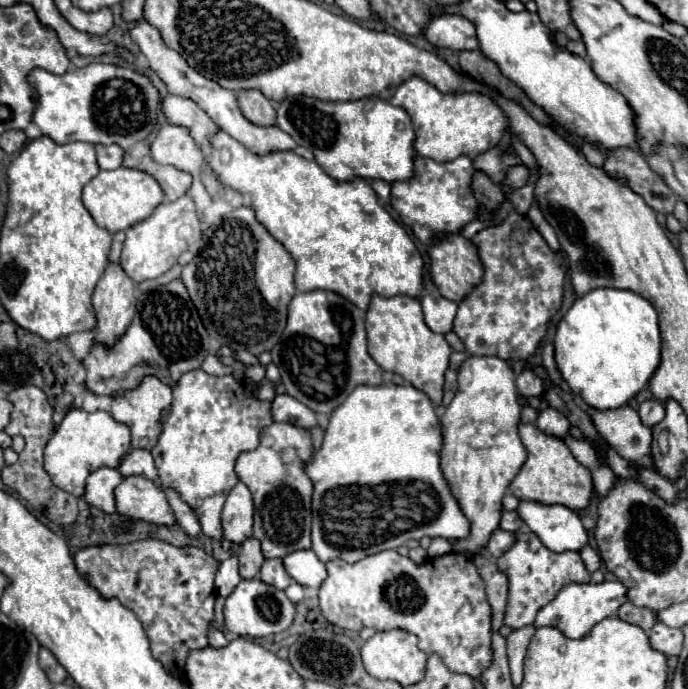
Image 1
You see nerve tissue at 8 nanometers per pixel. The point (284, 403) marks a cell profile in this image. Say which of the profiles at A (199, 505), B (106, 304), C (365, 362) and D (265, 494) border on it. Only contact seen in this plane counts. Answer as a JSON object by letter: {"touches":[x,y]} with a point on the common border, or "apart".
{"A":{"touches":[270,412]},"B":"apart","C":{"touches":[302,402]},"D":{"touches":[292,424]}}

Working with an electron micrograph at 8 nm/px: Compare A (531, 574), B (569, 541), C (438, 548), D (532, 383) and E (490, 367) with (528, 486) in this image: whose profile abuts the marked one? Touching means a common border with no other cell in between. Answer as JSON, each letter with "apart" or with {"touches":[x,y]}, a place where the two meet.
{"A":"apart","B":{"touches":[551,504]},"C":"apart","D":"apart","E":{"touches":[526,455]}}

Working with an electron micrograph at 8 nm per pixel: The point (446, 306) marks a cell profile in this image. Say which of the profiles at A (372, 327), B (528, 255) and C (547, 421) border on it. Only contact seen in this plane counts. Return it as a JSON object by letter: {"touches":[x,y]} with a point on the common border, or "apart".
{"A":{"touches":[425,321]},"B":{"touches":[455,316]},"C":"apart"}

